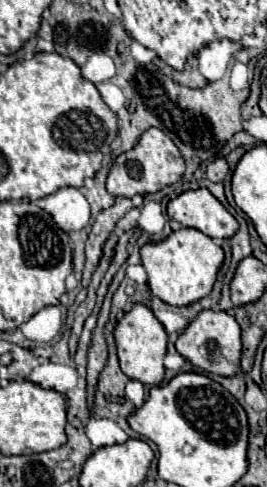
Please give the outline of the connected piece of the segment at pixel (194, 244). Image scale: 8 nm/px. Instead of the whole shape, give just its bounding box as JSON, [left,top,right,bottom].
[141,228,223,308]

